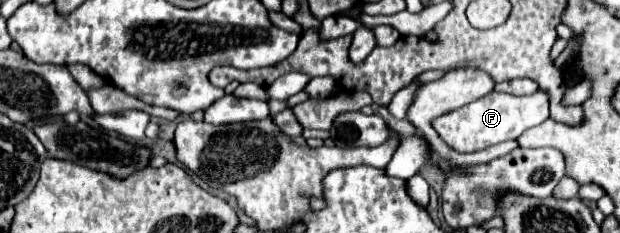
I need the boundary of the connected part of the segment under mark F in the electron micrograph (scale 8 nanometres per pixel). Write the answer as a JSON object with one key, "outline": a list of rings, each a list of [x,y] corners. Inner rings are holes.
{"outline":[[[490,92],[484,98],[462,106],[460,110],[452,110],[450,114],[442,114],[432,120],[438,136],[456,152],[478,152],[488,146],[500,144],[504,140],[516,140],[524,130],[542,124],[550,116],[548,112],[548,96],[544,92],[534,92],[528,96],[514,96],[504,92]]]}

